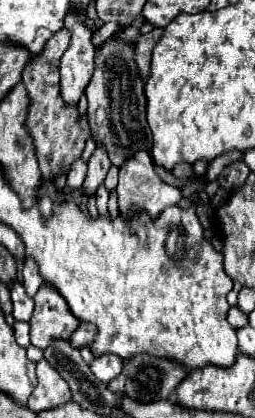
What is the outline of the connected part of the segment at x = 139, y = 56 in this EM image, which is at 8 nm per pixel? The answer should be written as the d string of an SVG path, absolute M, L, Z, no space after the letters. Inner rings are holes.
M153 29L151 33L139 37L139 41L137 41L137 47L135 47L135 63L137 63L137 69L139 69L139 73L141 73L143 79L149 77L151 51L153 51L153 47L159 43L161 33L163 33L163 29Z

